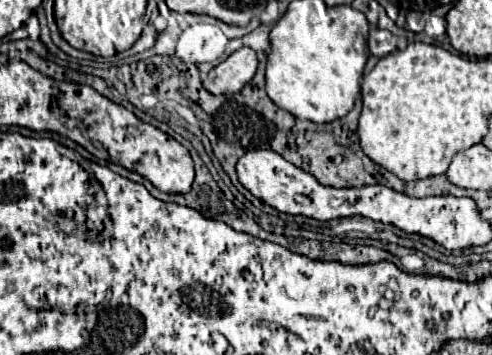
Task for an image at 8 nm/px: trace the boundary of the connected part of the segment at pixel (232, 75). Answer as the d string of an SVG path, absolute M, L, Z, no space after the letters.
M239 48L227 60L217 64L203 82L205 90L211 94L233 94L239 92L255 74L257 56L251 48Z

